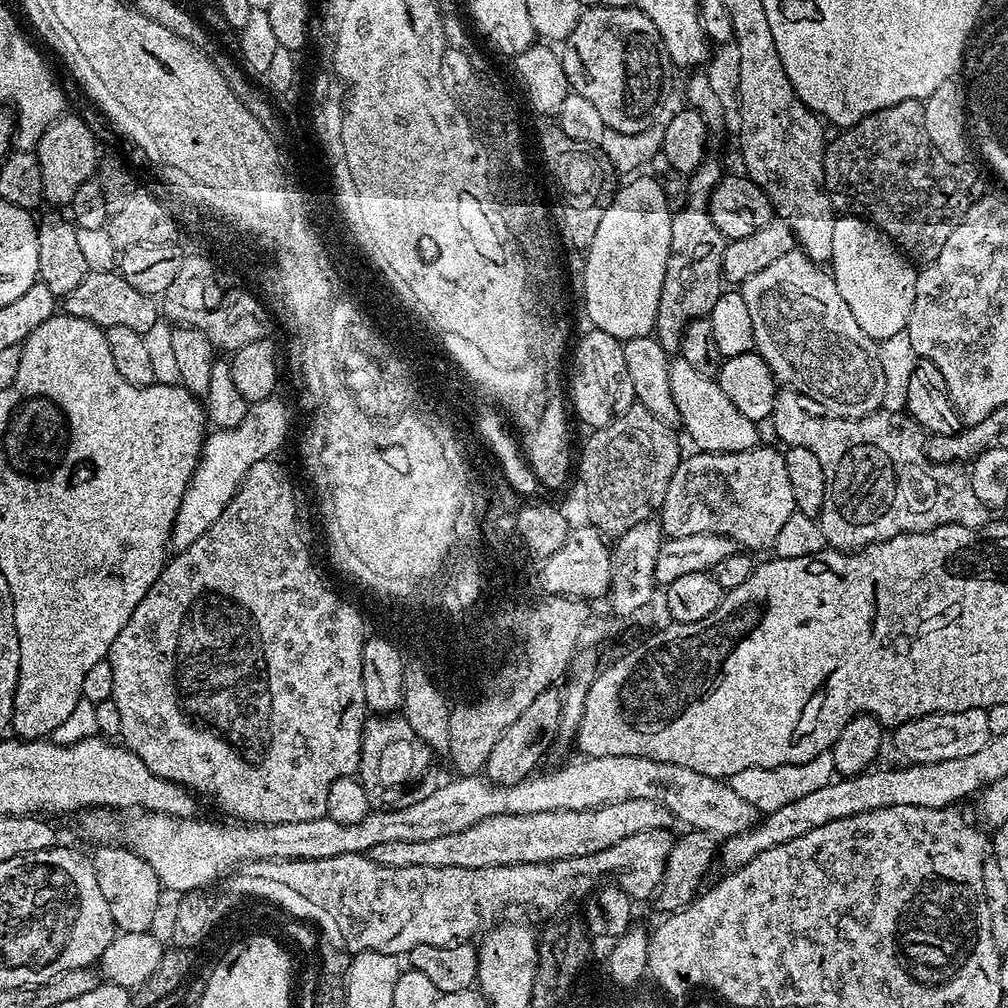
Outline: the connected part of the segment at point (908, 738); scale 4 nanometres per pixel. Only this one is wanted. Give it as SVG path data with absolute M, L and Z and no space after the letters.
M971 708L961 712L931 712L928 716L895 725L890 732L890 744L905 756L908 764L930 764L966 758L966 754L978 754L978 750L992 741L993 735L987 711Z

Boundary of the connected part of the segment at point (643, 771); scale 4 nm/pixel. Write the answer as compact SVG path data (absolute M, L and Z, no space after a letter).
M590 756L587 758L580 758L577 764L572 765L570 768L560 770L558 772L552 772L549 776L538 776L539 774L533 775L531 778L527 778L518 782L516 785L505 785L505 784L493 784L492 781L485 778L483 775L477 774L475 776L462 776L457 775L456 780L452 780L447 784L447 782L441 783L439 788L434 790L434 794L430 794L428 798L422 798L422 802L414 802L412 806L412 824L428 824L426 822L426 812L430 808L430 816L432 816L432 808L434 808L434 832L438 833L440 836L442 834L454 834L458 830L466 830L470 826L474 826L478 822L482 822L488 818L494 818L495 816L529 816L535 812L561 812L562 810L590 810L591 808L600 808L604 804L613 804L614 802L622 802L623 800L633 800L634 798L646 798L647 800L658 800L660 803L665 804L667 808L671 809L675 819L680 820L684 824L690 824L686 826L691 826L693 829L704 832L711 832L720 838L727 838L729 836L738 835L739 832L744 832L753 827L758 820L758 809L756 805L751 804L746 800L746 798L740 796L737 792L732 789L731 783L725 782L721 777L718 776L707 776L702 774L698 770L690 770L686 766L678 766L677 764L671 764L670 762L662 762L661 760L651 760L645 756Z

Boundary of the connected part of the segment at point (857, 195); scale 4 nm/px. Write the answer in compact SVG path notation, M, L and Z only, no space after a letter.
M918 100L886 106L836 135L840 136L831 137L824 150L824 183L832 207L844 214L867 218L913 261L935 262L946 242L950 242L950 234L954 234L977 201L981 191L979 174L967 168L967 163L947 160L938 151L928 129L927 110Z

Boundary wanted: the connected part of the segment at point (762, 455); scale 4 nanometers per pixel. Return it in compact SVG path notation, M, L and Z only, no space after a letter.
M757 446L742 452L693 451L693 456L685 455L670 486L666 490L660 520L669 537L690 534L735 533L735 528L765 528L769 537L775 538L786 526L786 522L796 511L794 486L790 482L790 470L784 461L784 452Z

